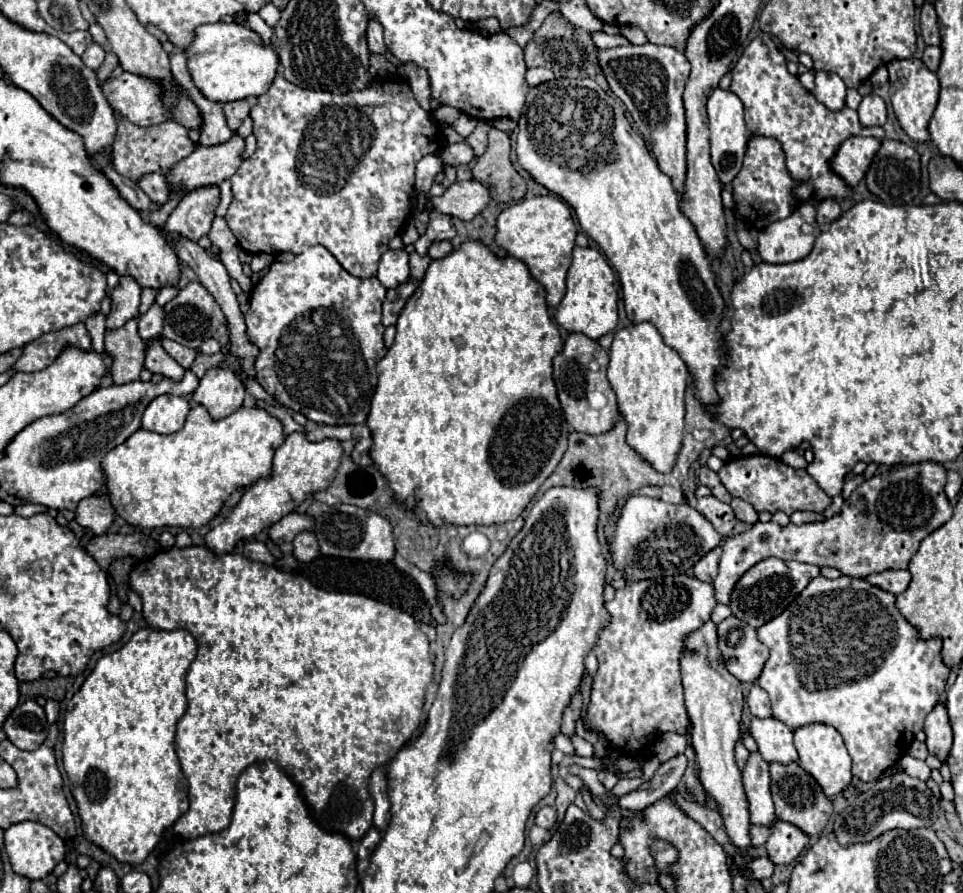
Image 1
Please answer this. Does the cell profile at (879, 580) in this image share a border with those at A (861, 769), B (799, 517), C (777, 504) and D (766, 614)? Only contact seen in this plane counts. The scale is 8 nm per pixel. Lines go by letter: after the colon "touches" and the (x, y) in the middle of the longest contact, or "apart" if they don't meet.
A: touches (879, 587)
B: apart
C: apart
D: apart

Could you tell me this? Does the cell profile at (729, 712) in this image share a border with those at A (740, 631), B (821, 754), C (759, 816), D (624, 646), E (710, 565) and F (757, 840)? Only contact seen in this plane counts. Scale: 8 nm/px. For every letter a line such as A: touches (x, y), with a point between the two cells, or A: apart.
A: touches (721, 658)
B: apart
C: touches (745, 796)
D: touches (680, 671)
E: apart
F: touches (749, 834)

